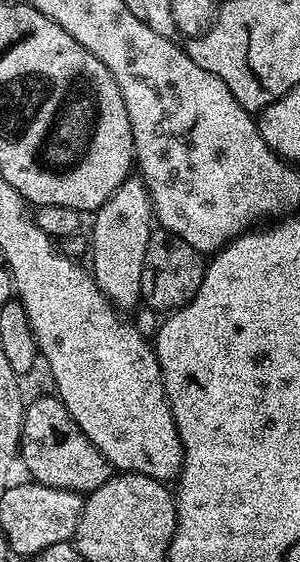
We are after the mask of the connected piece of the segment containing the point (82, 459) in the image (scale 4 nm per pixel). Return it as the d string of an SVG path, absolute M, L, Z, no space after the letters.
M57 396L35 398L26 403L23 411L21 462L27 465L36 483L76 492L90 492L101 488L113 473L112 466L101 452L77 428L73 416Z

